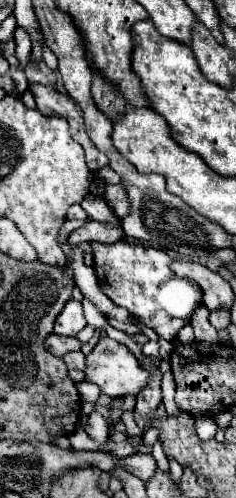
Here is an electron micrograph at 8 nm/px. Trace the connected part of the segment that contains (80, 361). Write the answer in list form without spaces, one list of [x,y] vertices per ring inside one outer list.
[[[70,352],[62,358],[66,362],[68,368],[76,368],[76,370],[82,370],[84,368],[84,362],[86,362],[86,356],[82,352]]]

